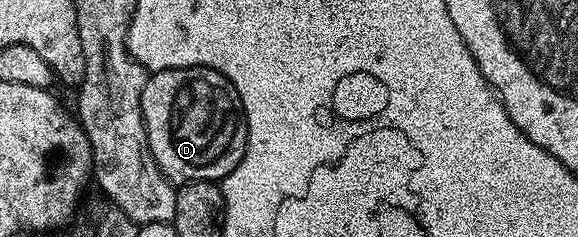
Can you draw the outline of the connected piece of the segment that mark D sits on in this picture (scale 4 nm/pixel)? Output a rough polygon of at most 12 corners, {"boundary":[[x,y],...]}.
{"boundary":[[212,68],[152,72],[149,150],[172,185],[221,182],[247,149]]}

